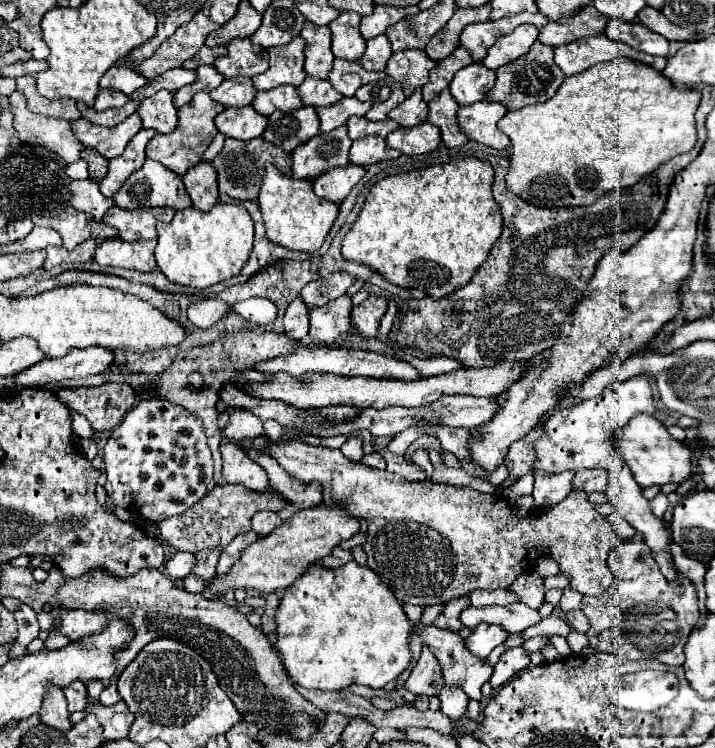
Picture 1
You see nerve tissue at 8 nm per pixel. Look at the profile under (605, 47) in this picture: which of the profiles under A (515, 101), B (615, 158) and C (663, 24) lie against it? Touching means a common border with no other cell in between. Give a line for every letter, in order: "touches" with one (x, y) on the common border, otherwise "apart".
A: touches (557, 65)
B: touches (611, 61)
C: apart

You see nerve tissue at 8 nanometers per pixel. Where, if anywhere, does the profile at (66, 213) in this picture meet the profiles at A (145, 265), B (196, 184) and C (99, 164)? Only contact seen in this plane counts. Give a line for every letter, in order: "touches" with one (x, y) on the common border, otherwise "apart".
A: touches (108, 238)
B: apart
C: apart

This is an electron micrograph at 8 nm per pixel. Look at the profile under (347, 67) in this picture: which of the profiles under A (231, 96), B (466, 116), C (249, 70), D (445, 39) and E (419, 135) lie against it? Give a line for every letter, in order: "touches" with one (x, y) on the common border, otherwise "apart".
A: apart
B: apart
C: apart
D: apart
E: apart

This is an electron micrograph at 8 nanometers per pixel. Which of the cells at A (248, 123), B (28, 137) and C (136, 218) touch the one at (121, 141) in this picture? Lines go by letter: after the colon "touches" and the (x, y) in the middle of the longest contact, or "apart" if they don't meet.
A: apart
B: touches (75, 135)
C: apart

